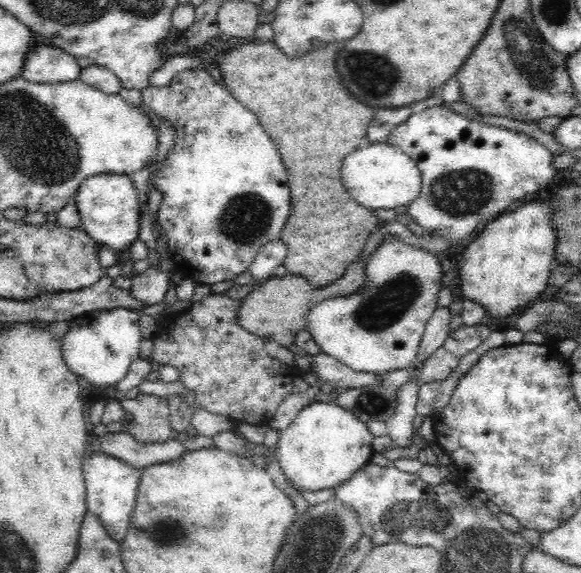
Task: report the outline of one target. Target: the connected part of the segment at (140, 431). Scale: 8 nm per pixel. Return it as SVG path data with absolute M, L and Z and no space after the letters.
M139 393L135 398L121 399L123 411L129 416L122 431L143 442L161 442L171 439L174 429L170 424L169 402L162 397Z

